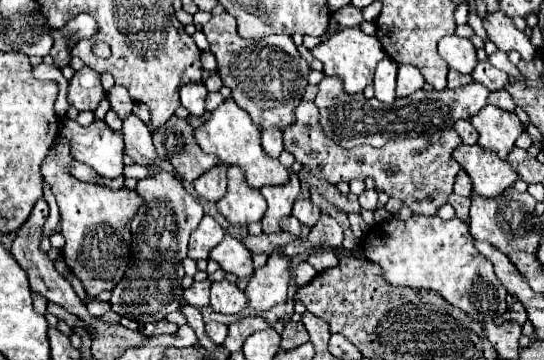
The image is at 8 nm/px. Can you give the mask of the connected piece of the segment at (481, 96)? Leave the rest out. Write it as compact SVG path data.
M324 77L318 85L316 105L320 111L320 125L328 137L332 137L342 147L356 147L356 145L372 145L382 147L392 139L398 137L422 137L432 135L442 129L452 127L458 119L474 117L484 105L488 97L488 89L478 83L470 83L462 89L444 91L414 91L408 97L396 99L394 103L386 105L378 99L366 99L362 93L346 93L342 79L338 77Z

